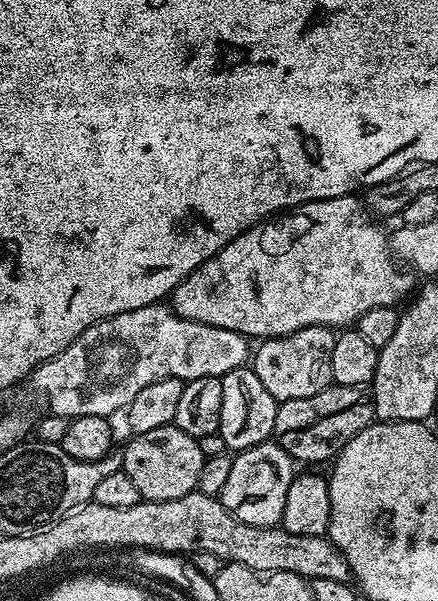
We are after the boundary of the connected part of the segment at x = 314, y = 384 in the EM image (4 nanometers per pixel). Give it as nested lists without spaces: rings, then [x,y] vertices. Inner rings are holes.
[[[312,326],[283,338],[264,339],[252,355],[251,368],[278,403],[315,396],[315,392],[323,392],[333,382],[331,348],[335,348],[336,339],[337,334],[328,326]]]

